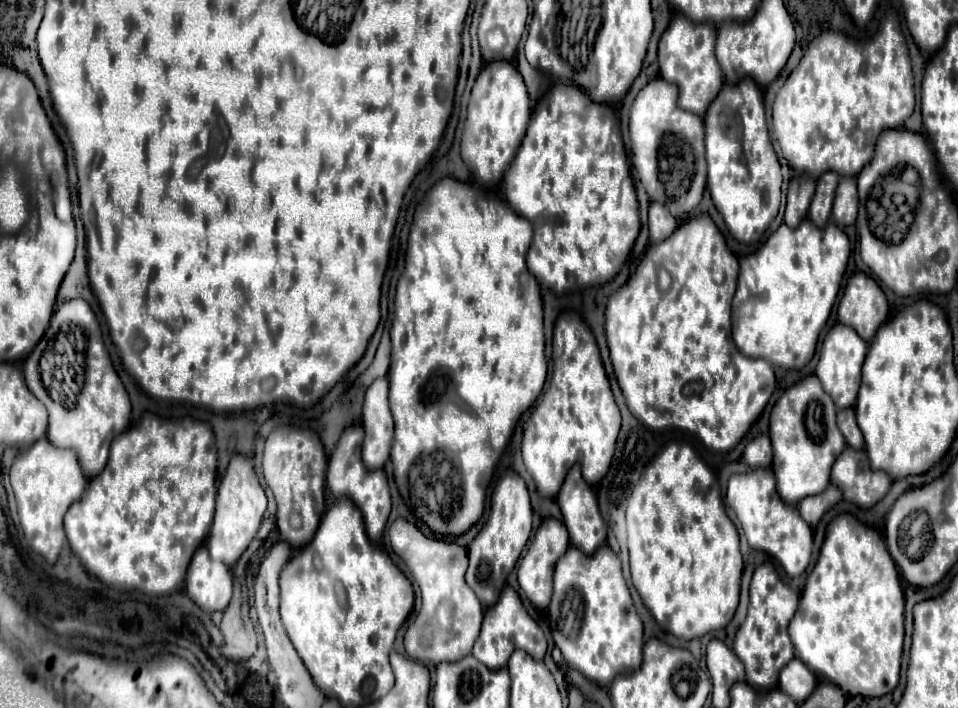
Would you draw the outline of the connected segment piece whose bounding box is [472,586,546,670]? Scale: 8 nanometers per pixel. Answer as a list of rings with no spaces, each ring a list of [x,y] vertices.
[[[506,586],[502,590],[500,600],[496,602],[496,606],[492,606],[492,608],[486,610],[484,622],[482,622],[482,632],[480,632],[480,636],[478,636],[476,644],[474,644],[474,652],[472,654],[474,654],[476,660],[480,660],[490,670],[498,670],[498,668],[506,666],[510,654],[516,648],[526,650],[536,660],[542,660],[544,654],[546,654],[546,636],[540,630],[540,626],[524,610],[518,594],[510,586]]]

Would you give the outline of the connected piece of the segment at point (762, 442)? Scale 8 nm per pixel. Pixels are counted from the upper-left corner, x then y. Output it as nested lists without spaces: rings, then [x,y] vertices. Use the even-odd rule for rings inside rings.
[[[760,434],[758,438],[754,438],[742,454],[742,460],[750,466],[750,468],[770,468],[772,464],[772,444],[768,434]]]

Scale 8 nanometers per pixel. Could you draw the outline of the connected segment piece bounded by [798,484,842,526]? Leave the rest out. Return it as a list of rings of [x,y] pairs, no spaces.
[[[830,484],[822,494],[804,498],[798,504],[798,512],[810,526],[816,526],[820,522],[820,518],[824,516],[824,512],[828,512],[836,502],[840,502],[840,498],[842,498],[842,492]]]

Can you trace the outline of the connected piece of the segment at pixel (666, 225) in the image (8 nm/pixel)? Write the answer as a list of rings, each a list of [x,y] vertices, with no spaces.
[[[658,202],[650,204],[650,210],[648,210],[650,244],[656,244],[656,242],[662,242],[664,238],[668,238],[676,230],[676,226],[678,226],[678,222],[674,216],[670,216],[666,206],[660,206]]]

